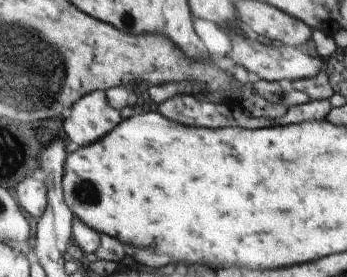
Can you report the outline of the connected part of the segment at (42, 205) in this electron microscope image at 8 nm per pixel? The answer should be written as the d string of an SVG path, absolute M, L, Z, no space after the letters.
M41 174L27 175L16 188L18 202L34 219L40 220L48 209L49 187Z

